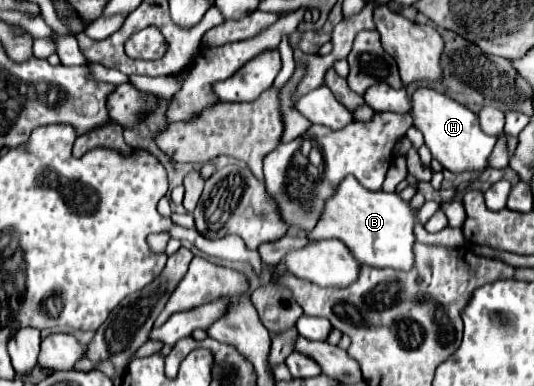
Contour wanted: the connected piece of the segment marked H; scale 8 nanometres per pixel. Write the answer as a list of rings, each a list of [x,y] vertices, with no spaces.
[[[418,89],[412,95],[410,115],[414,117],[414,125],[424,133],[424,143],[432,151],[432,157],[438,159],[444,169],[452,173],[482,173],[488,169],[488,157],[494,149],[494,137],[486,135],[480,129],[478,115],[474,115],[470,109],[434,89]]]

